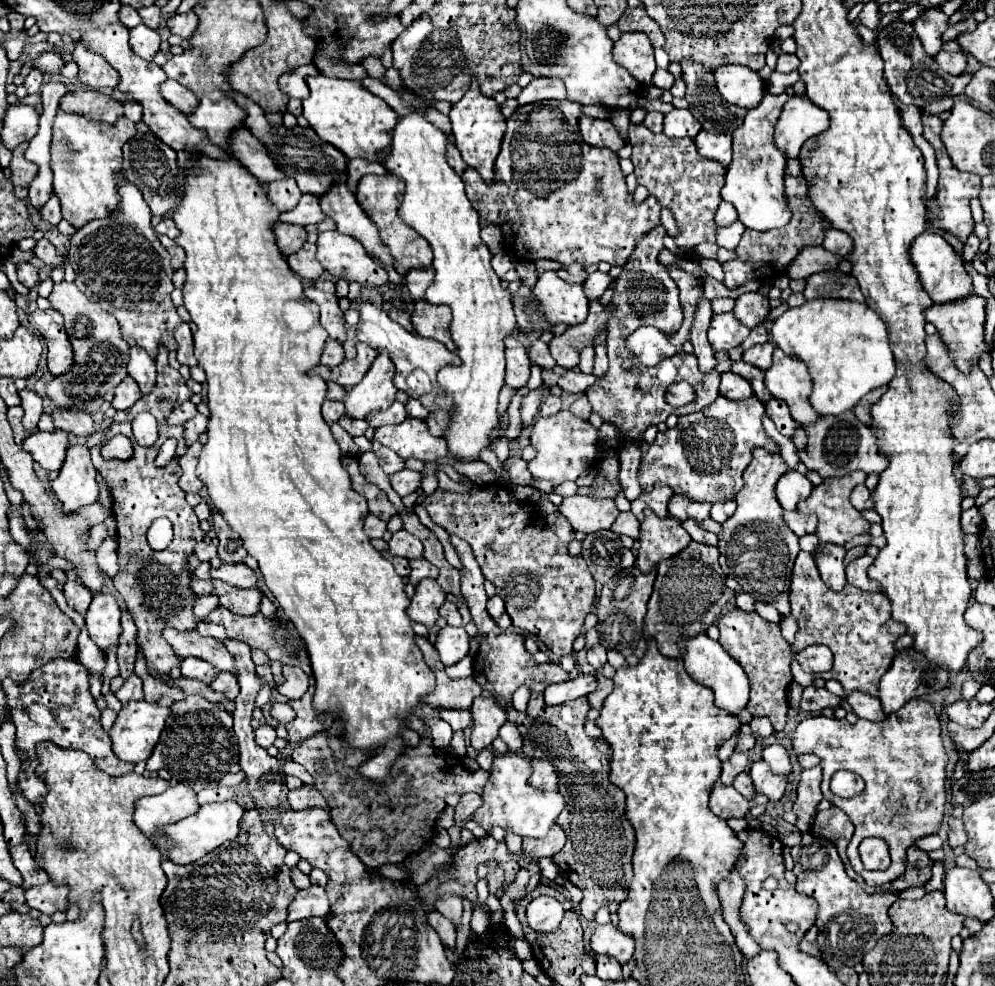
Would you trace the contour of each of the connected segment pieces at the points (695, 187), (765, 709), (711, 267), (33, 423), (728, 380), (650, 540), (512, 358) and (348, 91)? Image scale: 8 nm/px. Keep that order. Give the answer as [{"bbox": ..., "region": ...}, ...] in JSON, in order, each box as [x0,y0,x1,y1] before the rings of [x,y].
[{"bbox":[630,124,726,254],"region":[[[630,124],[630,142],[634,148],[630,160],[634,164],[634,174],[638,182],[646,186],[648,192],[660,200],[662,206],[670,208],[674,212],[674,218],[678,220],[680,234],[676,238],[676,244],[680,246],[682,254],[688,254],[696,244],[704,240],[714,240],[714,212],[722,202],[720,190],[724,186],[726,168],[722,164],[716,164],[714,160],[702,158],[696,152],[692,140],[668,138],[664,132],[654,134],[642,124]]]},{"bbox":[718,608,792,728],"region":[[[736,608],[720,618],[718,628],[720,628],[718,642],[744,668],[750,680],[750,702],[746,710],[752,716],[768,716],[774,728],[784,728],[786,712],[788,712],[786,692],[792,682],[792,672],[790,672],[792,654],[788,642],[780,634],[780,626],[762,620],[756,612],[744,612]]]},{"bbox":[699,258,724,282],"region":[[[702,258],[699,263],[707,275],[716,278],[719,282],[723,282],[724,273],[722,271],[721,263],[717,260],[705,258]]]},{"bbox":[20,390,44,432],"region":[[[20,390],[20,400],[22,400],[22,408],[24,408],[24,418],[22,424],[28,432],[34,432],[38,428],[38,420],[44,412],[42,406],[42,398],[34,392],[34,390]]]},{"bbox":[720,372,754,400],"region":[[[724,372],[722,382],[720,382],[720,394],[726,396],[728,400],[746,400],[754,392],[752,392],[752,386],[742,376],[736,376],[732,372]]]},{"bbox":[636,510,692,574],"region":[[[644,510],[644,522],[640,524],[640,548],[636,554],[636,564],[640,572],[648,574],[650,566],[660,560],[678,554],[692,542],[690,534],[676,524],[676,520],[660,520],[652,510]]]},{"bbox":[504,334,530,388],"region":[[[512,334],[504,338],[504,344],[506,344],[506,384],[512,388],[522,388],[530,378],[528,350]]]},{"bbox":[302,74,396,162],"region":[[[324,74],[308,76],[310,96],[302,100],[304,118],[316,130],[320,138],[336,144],[348,158],[364,158],[370,162],[378,160],[378,152],[388,148],[388,128],[396,122],[396,112],[378,96],[368,92],[354,80],[328,78]]]}]

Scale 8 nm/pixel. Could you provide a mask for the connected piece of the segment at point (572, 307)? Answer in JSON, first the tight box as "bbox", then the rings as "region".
{"bbox":[532,270,588,326],"region":[[[558,270],[544,272],[532,290],[538,312],[550,322],[566,322],[570,326],[582,324],[588,316],[588,298],[584,294],[584,284],[570,284],[558,276]]]}

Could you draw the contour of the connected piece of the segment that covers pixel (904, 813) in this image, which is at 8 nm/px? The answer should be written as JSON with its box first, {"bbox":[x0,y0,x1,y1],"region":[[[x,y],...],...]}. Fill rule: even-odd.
{"bbox":[792,698,948,886],"region":[[[914,698],[880,722],[860,718],[856,724],[850,724],[848,720],[828,718],[822,714],[808,716],[796,726],[792,734],[792,748],[796,754],[814,754],[822,760],[822,794],[834,806],[842,808],[856,826],[856,832],[848,844],[848,860],[856,874],[866,880],[866,884],[880,886],[892,882],[896,876],[900,876],[900,872],[904,872],[906,850],[914,846],[916,840],[938,834],[946,804],[948,756],[942,746],[938,714],[926,700]],[[838,770],[850,770],[862,776],[866,782],[864,792],[854,798],[836,796],[828,784],[832,774]],[[870,836],[882,838],[890,848],[892,864],[884,872],[868,872],[860,862],[858,844]]]}

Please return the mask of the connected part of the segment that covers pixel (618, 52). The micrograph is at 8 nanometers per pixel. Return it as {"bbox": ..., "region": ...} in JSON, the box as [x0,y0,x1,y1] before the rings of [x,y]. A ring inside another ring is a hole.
{"bbox":[614,32,656,84],"region":[[[622,32],[622,36],[614,42],[614,60],[636,80],[642,80],[642,84],[652,82],[652,74],[656,70],[654,64],[654,48],[650,38],[644,32]]]}

